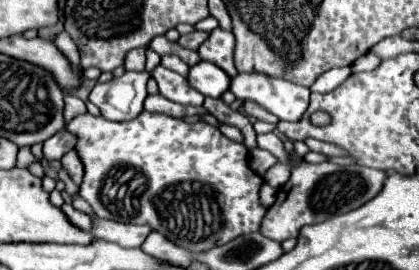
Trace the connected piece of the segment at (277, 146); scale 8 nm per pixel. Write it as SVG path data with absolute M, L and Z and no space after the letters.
M275 132L259 134L257 136L257 144L259 144L259 148L273 152L277 156L277 160L281 160L281 162L287 160L287 152L285 152L285 148L283 148L283 144L281 144L281 140L279 140L279 136Z

